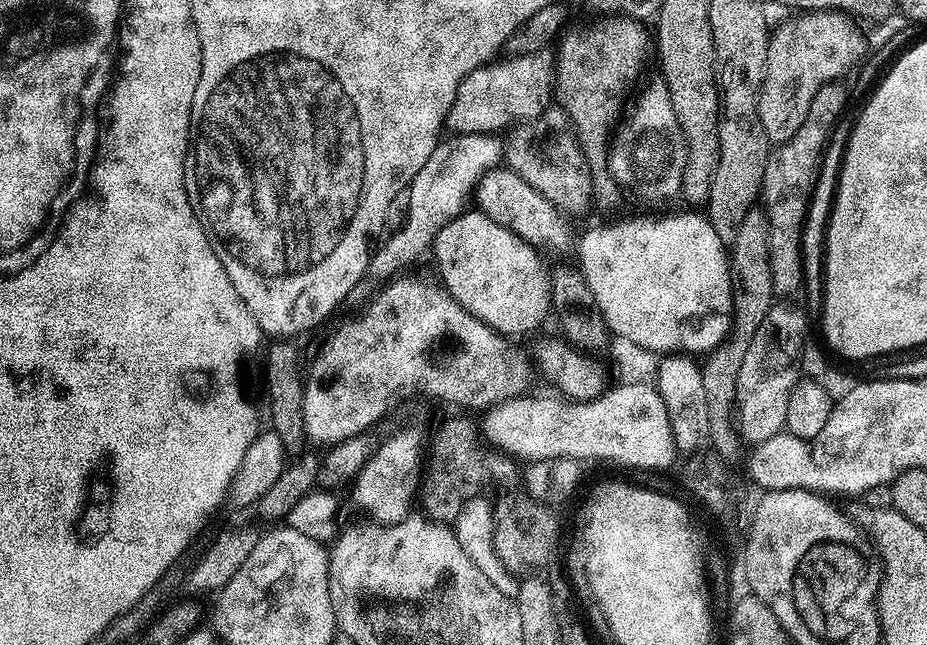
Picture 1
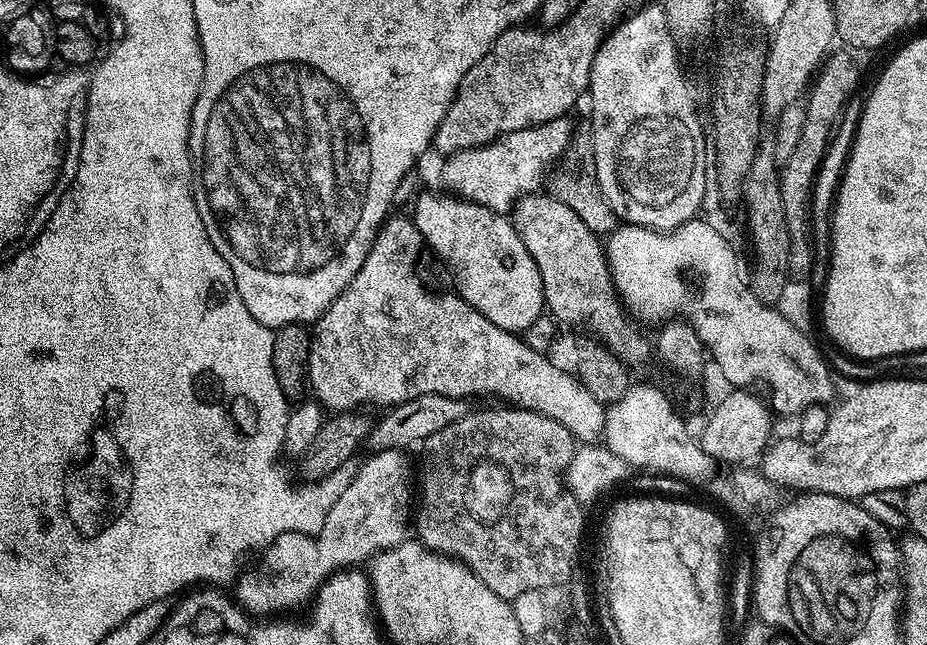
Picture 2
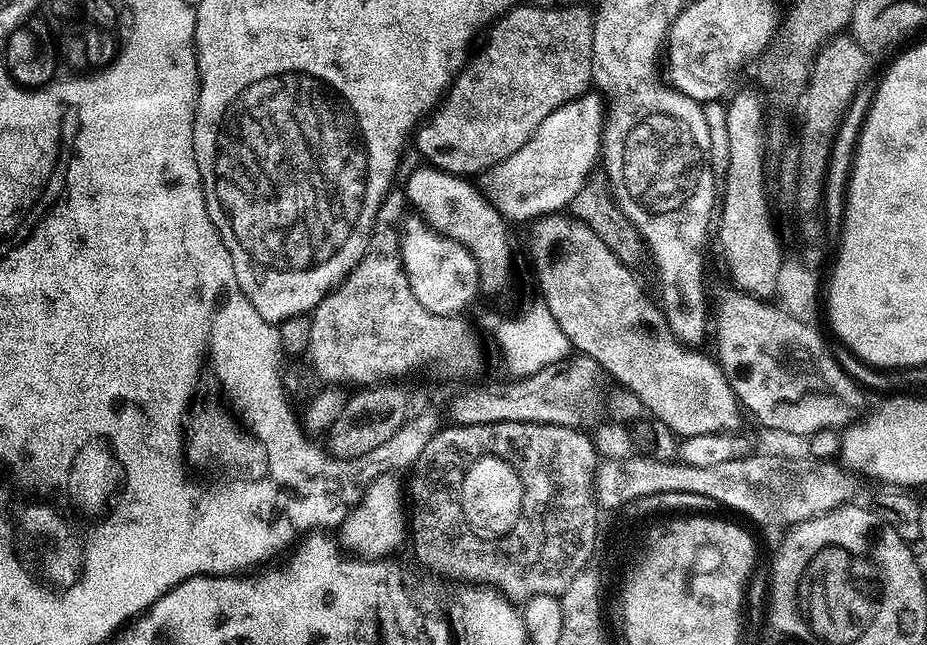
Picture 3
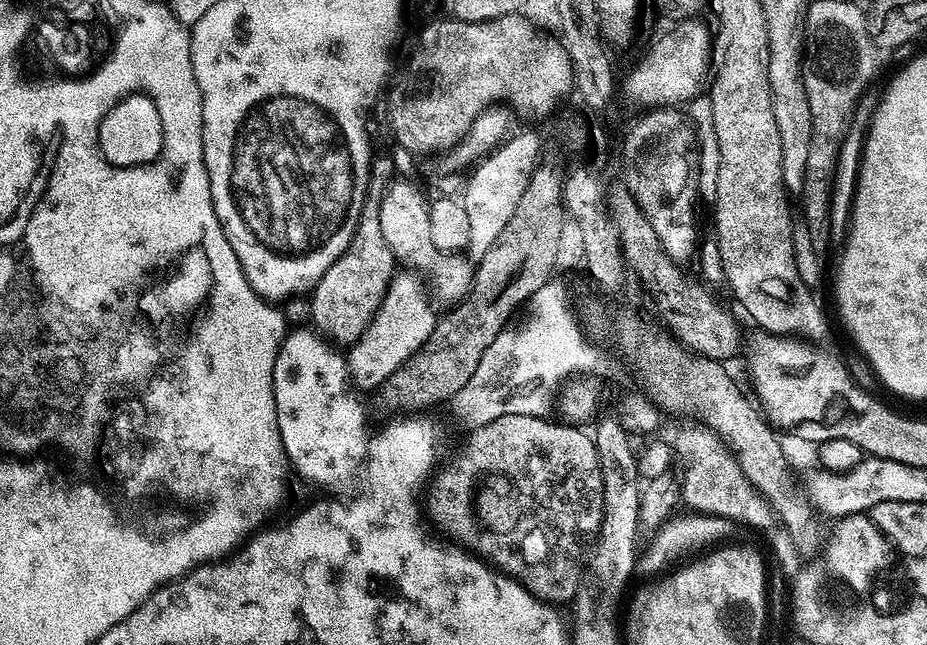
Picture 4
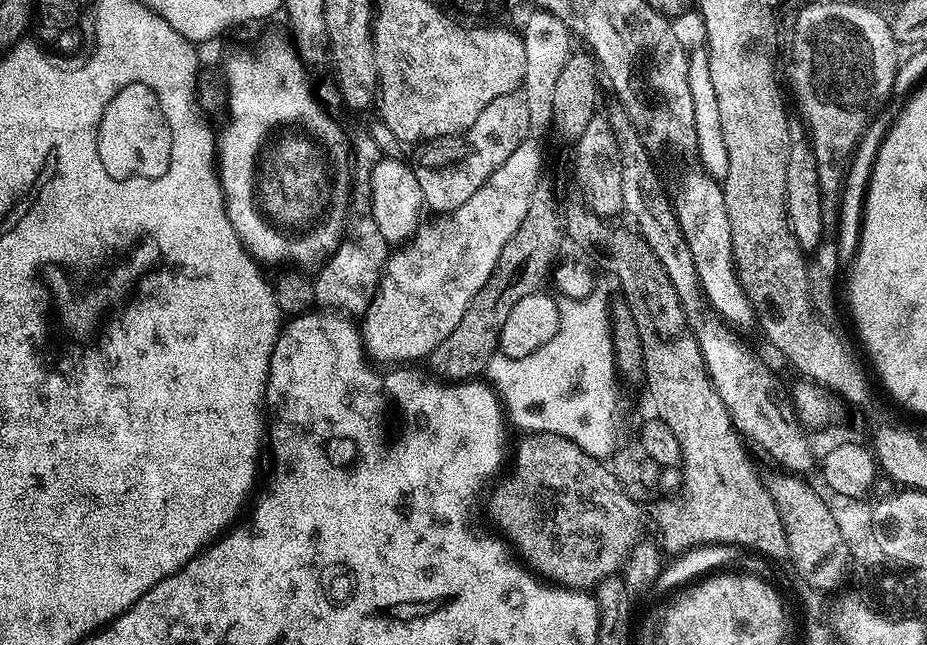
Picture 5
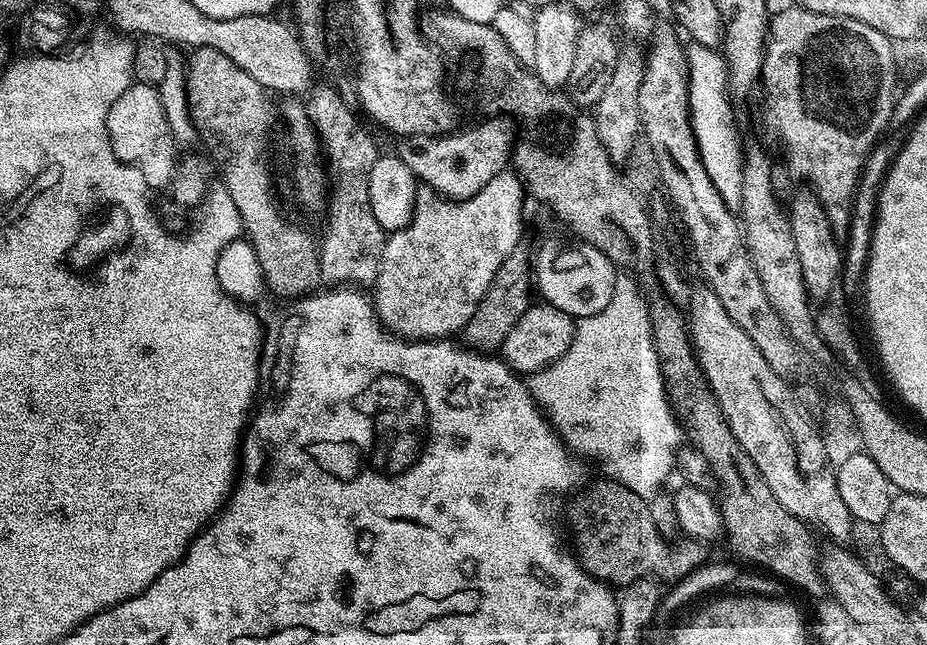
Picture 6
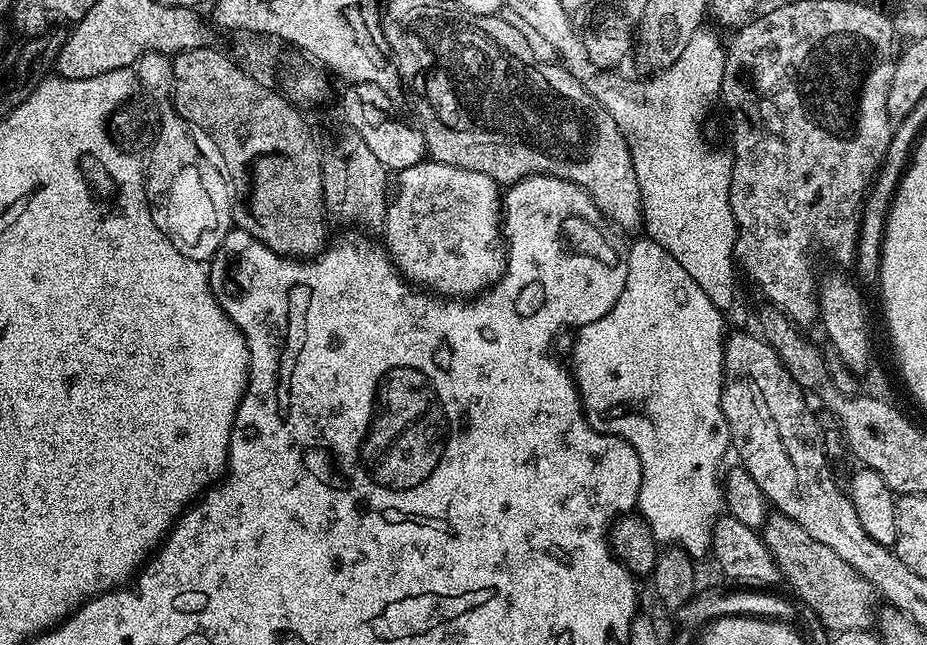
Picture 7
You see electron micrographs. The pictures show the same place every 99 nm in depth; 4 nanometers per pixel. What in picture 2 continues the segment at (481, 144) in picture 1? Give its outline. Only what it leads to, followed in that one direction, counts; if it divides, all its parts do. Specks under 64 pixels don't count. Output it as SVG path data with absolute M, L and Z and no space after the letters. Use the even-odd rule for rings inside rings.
M564 118L551 120L521 132L511 132L492 144L483 144L481 148L456 152L447 157L443 161L444 169L440 172L445 186L449 188L446 188L447 191L460 197L462 201L472 201L503 214L511 213L522 197L541 191L540 179L544 175L547 177L553 171L552 163L556 159L557 163L567 153L574 132L568 122Z

